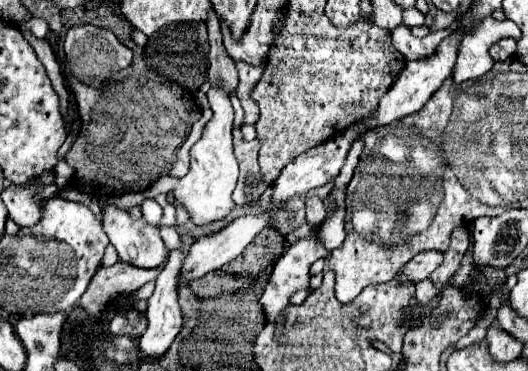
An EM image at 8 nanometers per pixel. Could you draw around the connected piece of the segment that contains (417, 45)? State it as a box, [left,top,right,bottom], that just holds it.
[391,18,461,62]

